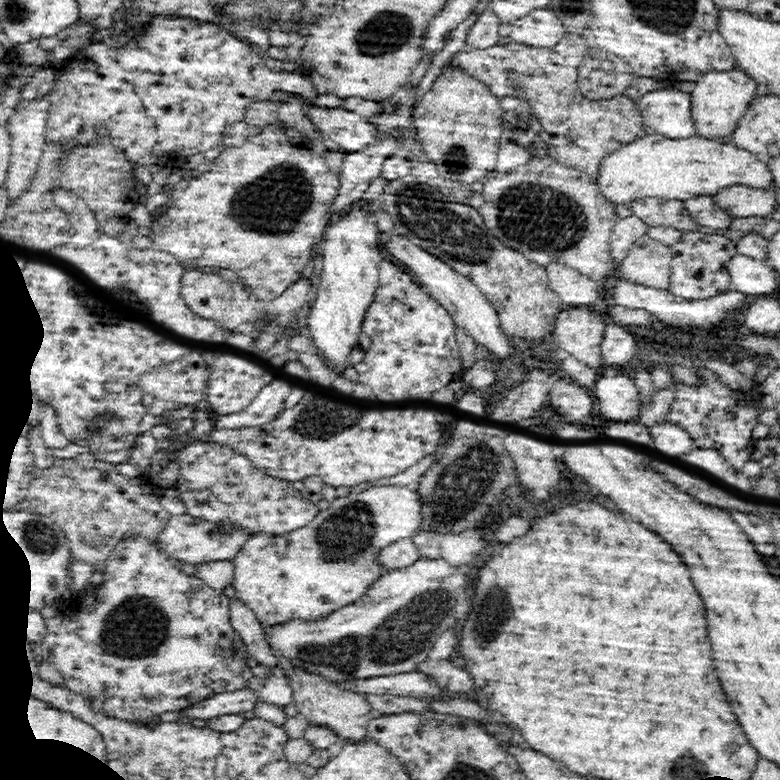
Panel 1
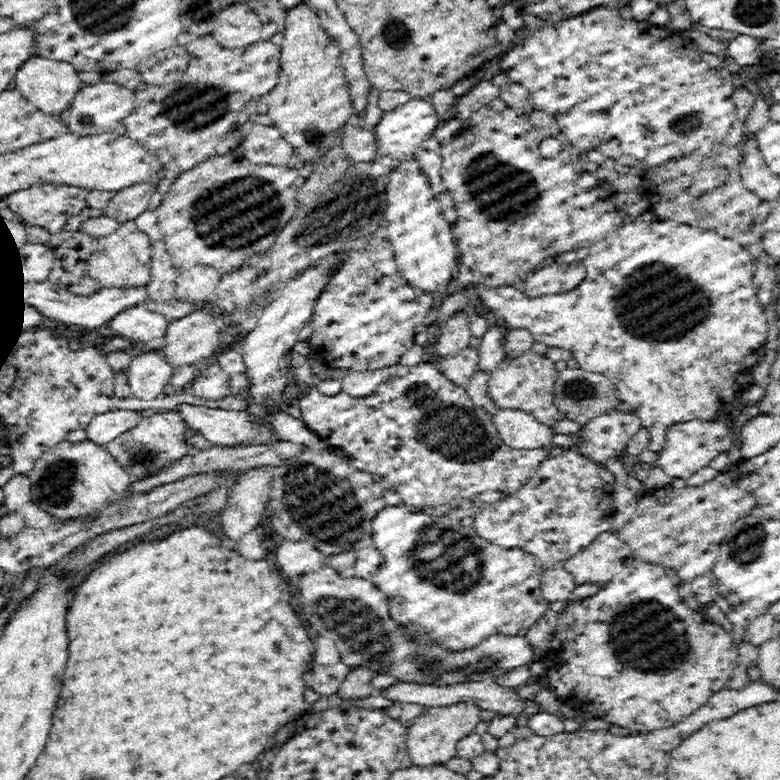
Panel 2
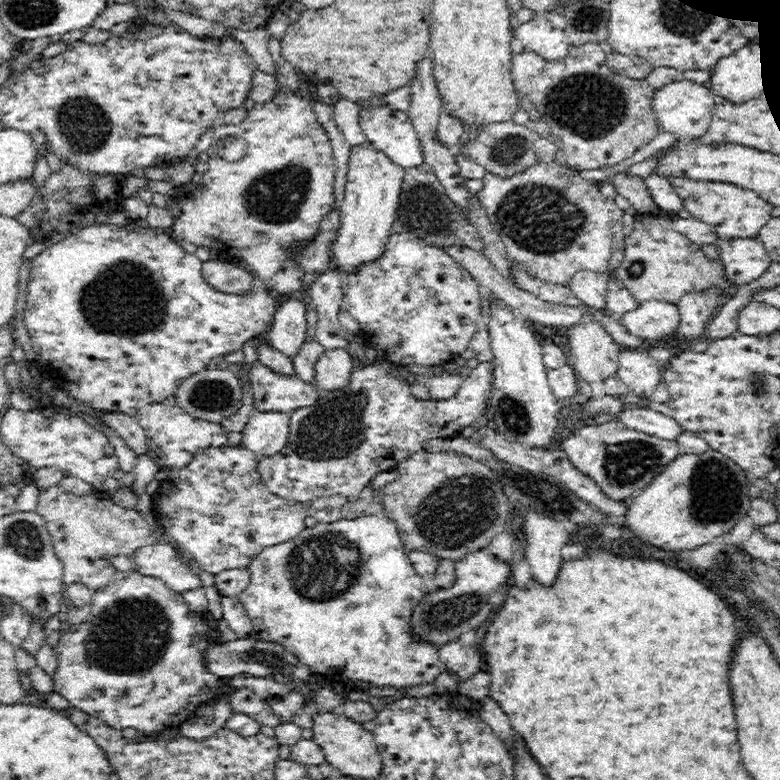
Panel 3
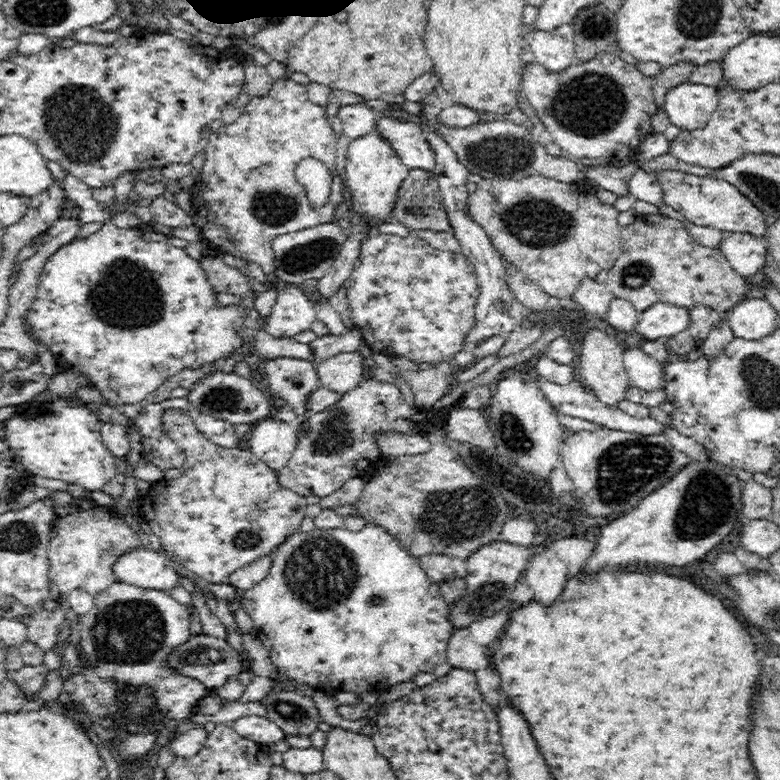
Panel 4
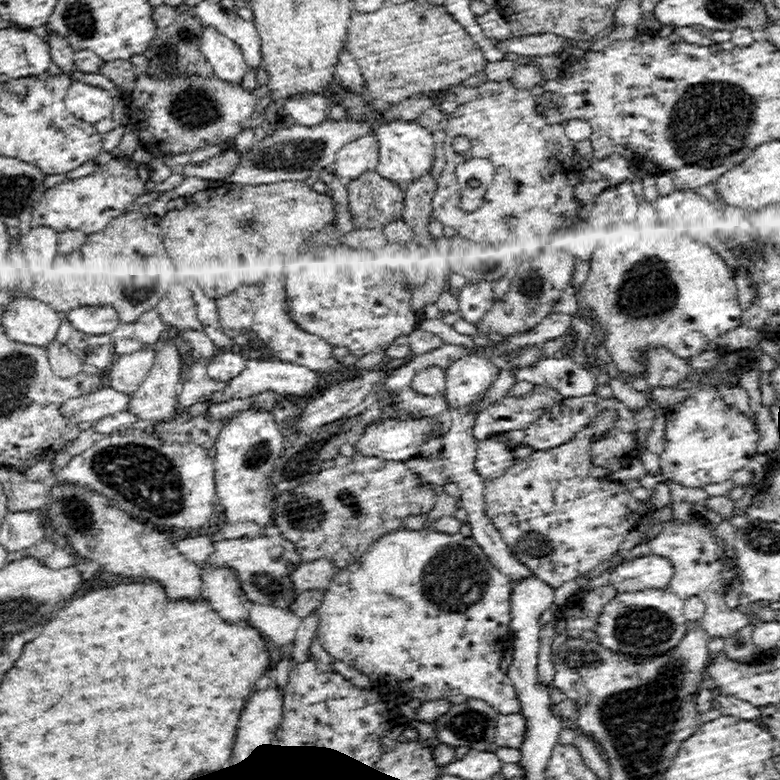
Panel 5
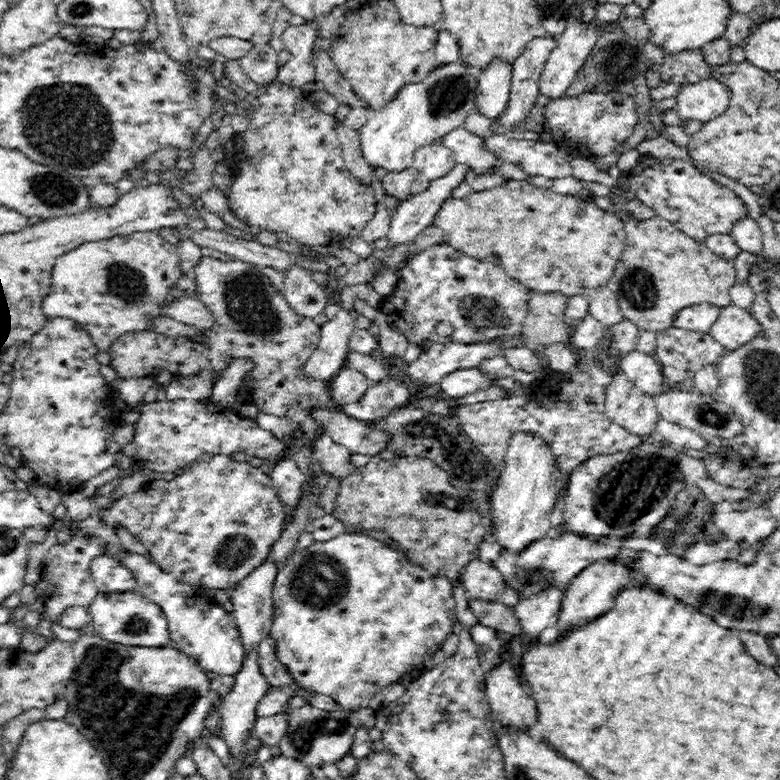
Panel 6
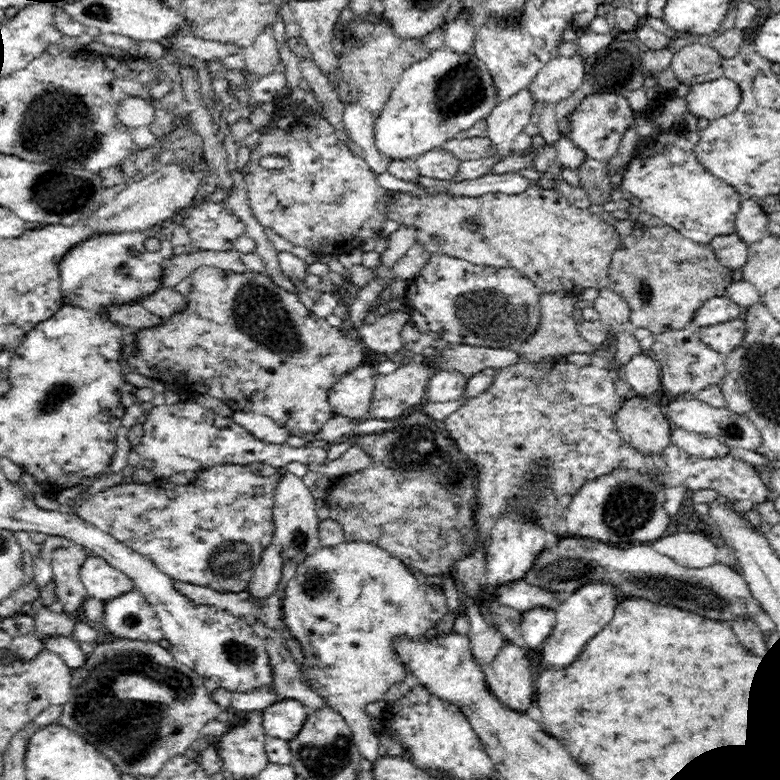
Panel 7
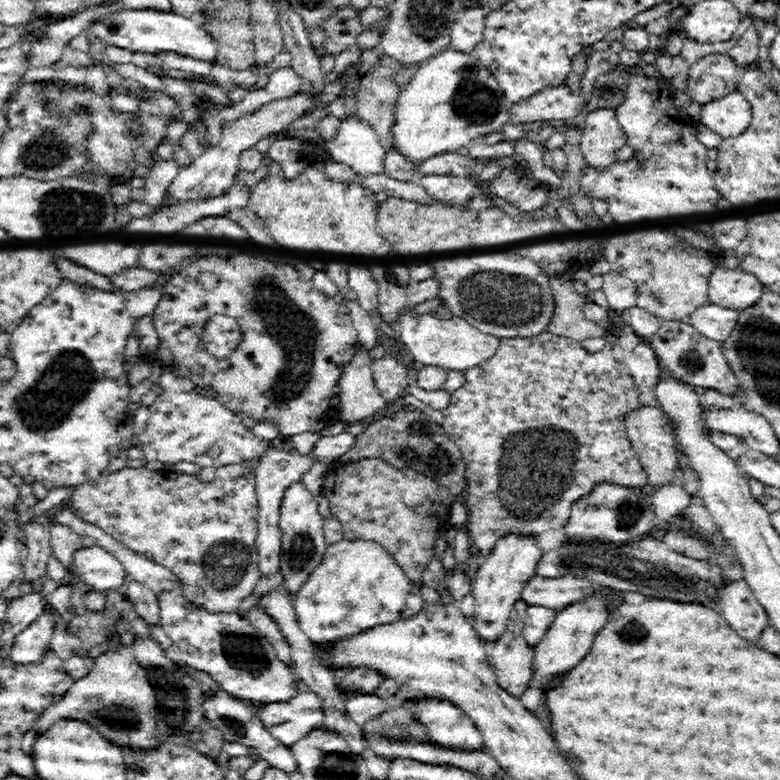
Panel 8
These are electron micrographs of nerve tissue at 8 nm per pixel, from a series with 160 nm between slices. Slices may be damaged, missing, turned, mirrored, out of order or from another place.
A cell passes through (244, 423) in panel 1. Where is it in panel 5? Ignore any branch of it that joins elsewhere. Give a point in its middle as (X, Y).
(492, 457)

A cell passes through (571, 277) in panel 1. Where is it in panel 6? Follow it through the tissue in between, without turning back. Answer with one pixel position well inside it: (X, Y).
(603, 306)

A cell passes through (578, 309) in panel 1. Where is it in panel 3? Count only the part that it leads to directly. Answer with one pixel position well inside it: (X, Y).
(595, 356)

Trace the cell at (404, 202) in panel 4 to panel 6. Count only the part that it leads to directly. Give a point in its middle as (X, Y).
(401, 187)

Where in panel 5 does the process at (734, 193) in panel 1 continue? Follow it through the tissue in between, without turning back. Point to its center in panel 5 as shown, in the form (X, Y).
(88, 204)

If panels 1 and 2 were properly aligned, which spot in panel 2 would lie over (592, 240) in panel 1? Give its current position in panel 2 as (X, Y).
(183, 230)

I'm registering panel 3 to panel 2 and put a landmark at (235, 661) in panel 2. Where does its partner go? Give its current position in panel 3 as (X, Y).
(544, 661)

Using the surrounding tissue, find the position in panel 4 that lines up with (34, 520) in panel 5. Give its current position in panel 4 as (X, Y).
(739, 520)

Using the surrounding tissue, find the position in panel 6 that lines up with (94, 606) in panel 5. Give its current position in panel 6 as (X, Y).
(679, 606)

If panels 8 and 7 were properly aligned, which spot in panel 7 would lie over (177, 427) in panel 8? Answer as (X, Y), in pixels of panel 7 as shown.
(178, 439)

